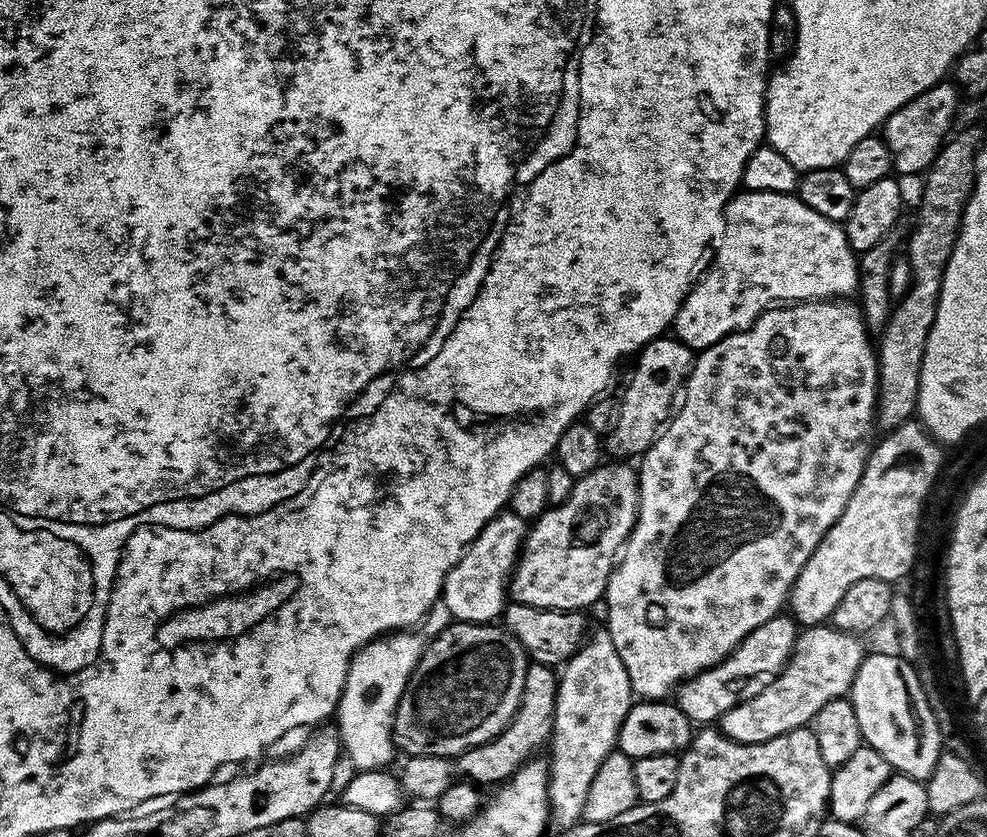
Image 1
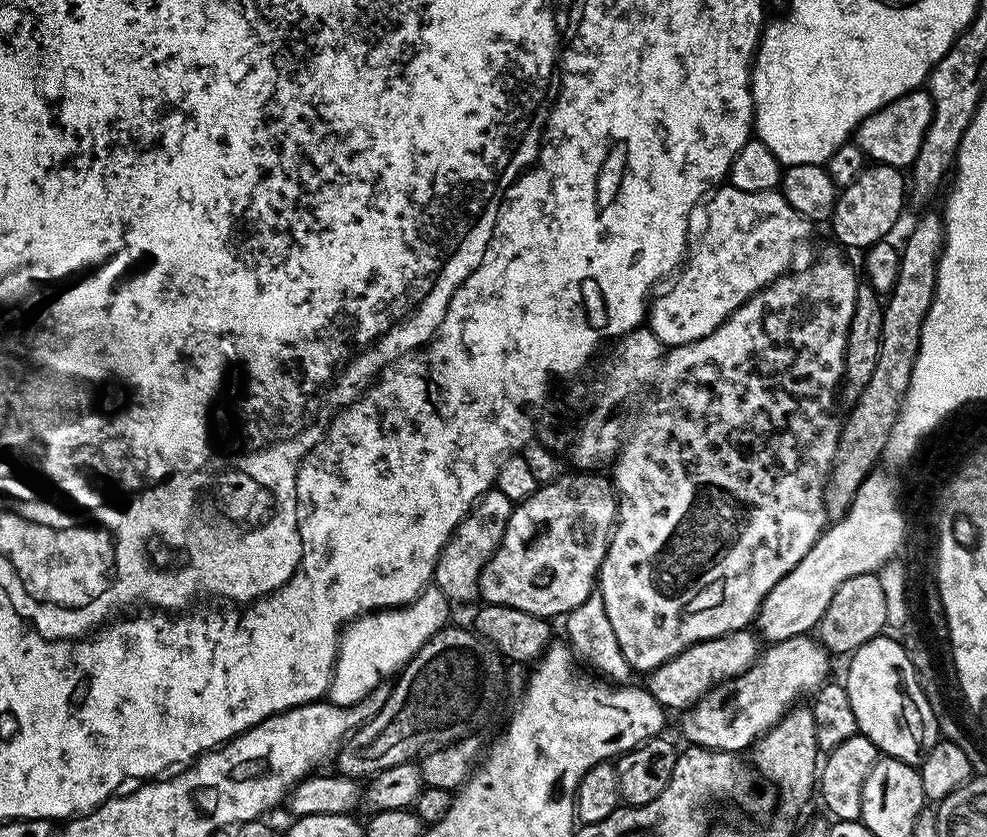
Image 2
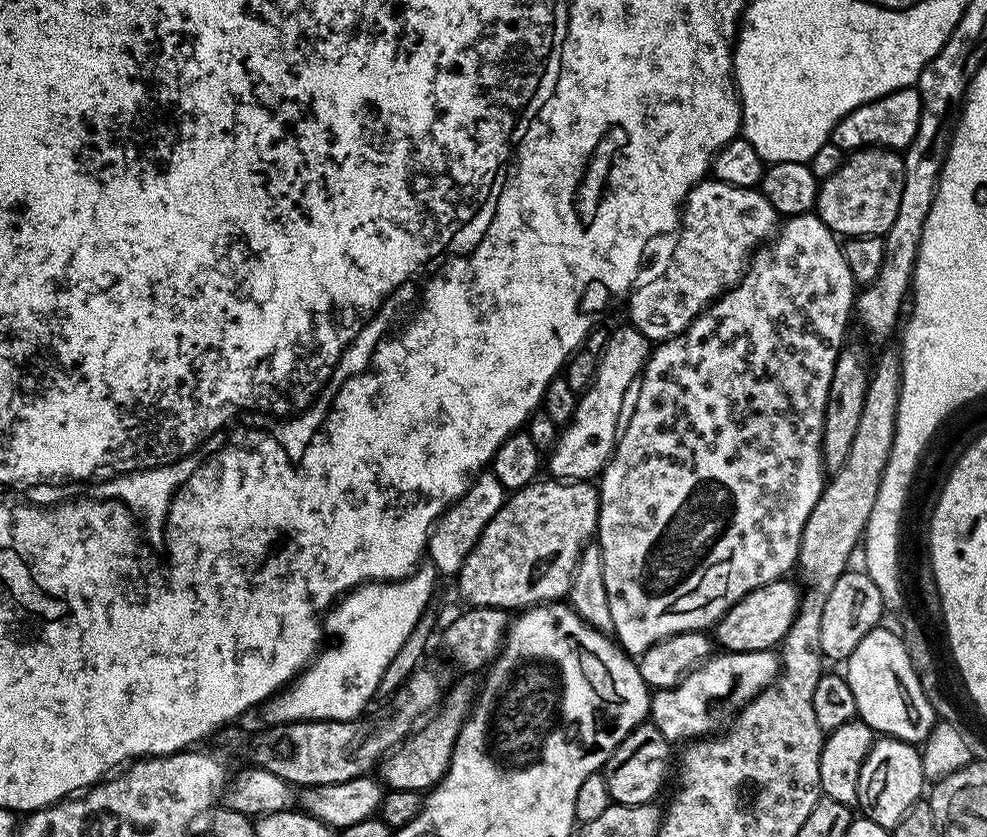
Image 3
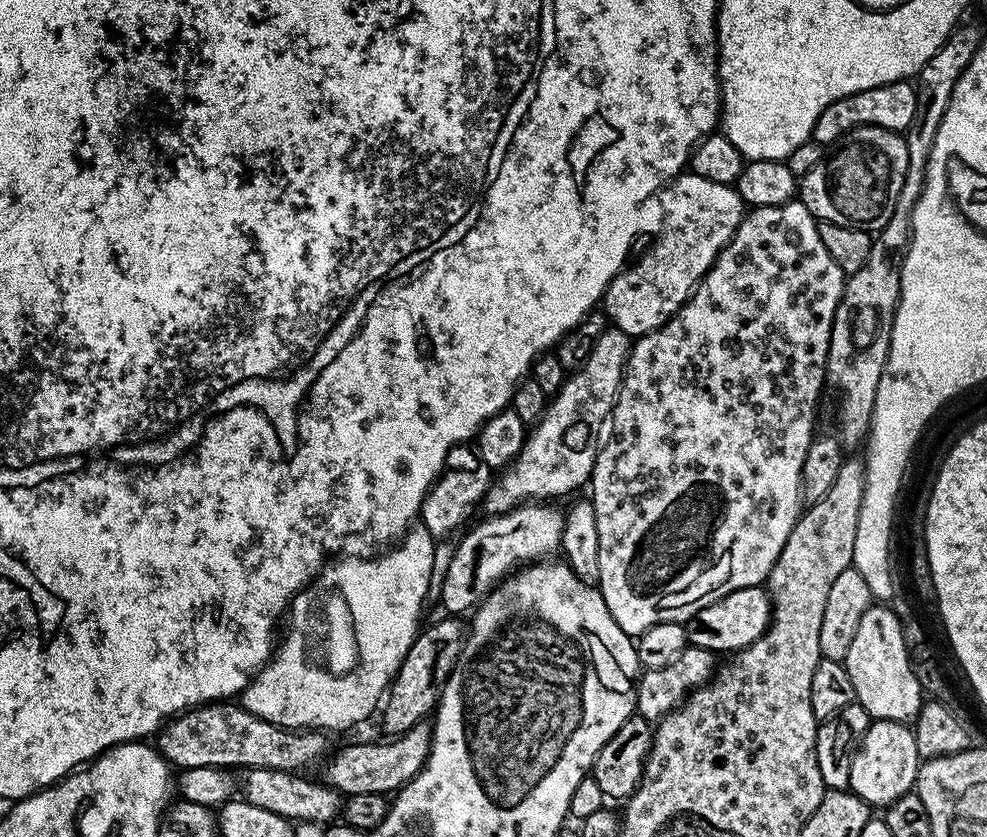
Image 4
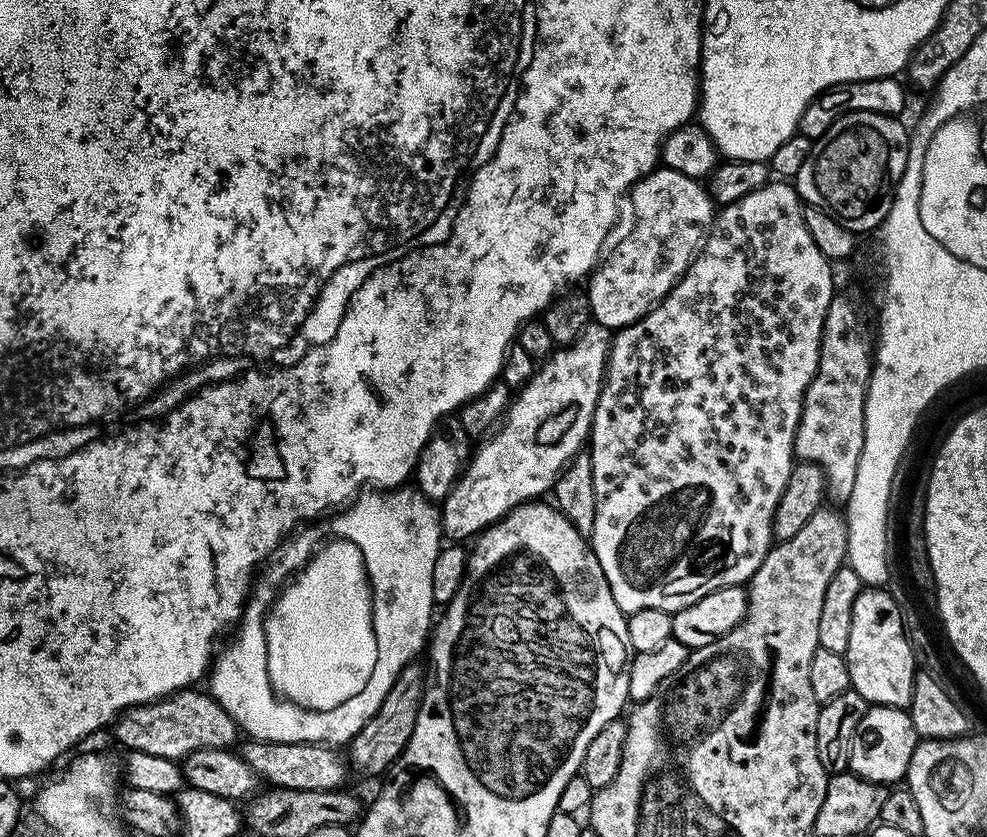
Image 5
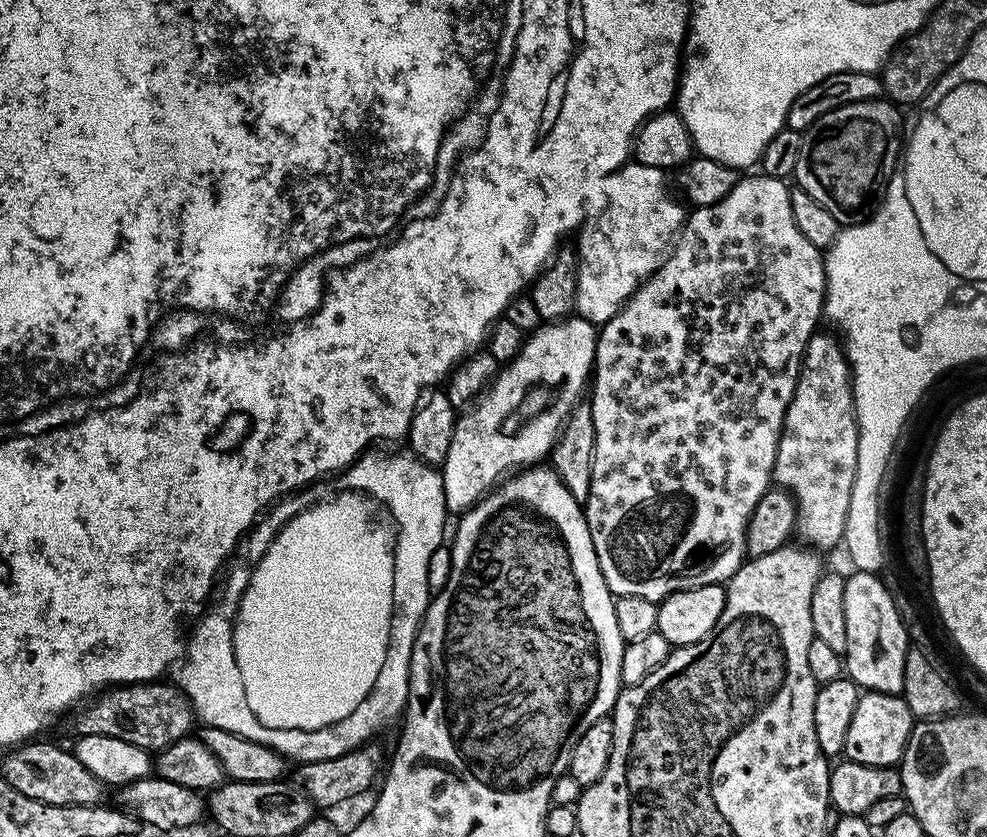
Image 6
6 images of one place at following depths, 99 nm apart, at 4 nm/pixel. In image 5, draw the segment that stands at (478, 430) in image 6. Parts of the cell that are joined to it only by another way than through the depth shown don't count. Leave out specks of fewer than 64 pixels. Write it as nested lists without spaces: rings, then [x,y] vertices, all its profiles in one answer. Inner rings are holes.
[[[595,322],[588,324],[586,330],[579,336],[572,344],[566,344],[557,347],[553,351],[552,355],[547,360],[543,361],[537,367],[536,373],[530,378],[530,382],[526,382],[524,388],[519,389],[511,397],[508,410],[502,417],[502,423],[483,441],[484,444],[475,449],[472,454],[471,460],[468,461],[465,469],[460,474],[460,479],[457,480],[455,486],[452,488],[451,494],[449,494],[442,502],[442,515],[440,517],[440,526],[445,537],[448,536],[449,541],[452,542],[468,542],[473,538],[480,535],[485,528],[489,528],[490,525],[496,523],[497,520],[501,520],[510,510],[514,510],[520,504],[527,504],[535,501],[543,494],[551,493],[552,488],[556,485],[556,479],[560,477],[560,472],[563,471],[566,465],[576,457],[577,454],[589,443],[592,435],[592,419],[594,418],[594,410],[598,406],[598,398],[600,397],[600,388],[604,385],[604,367],[608,365],[608,351],[612,345],[613,333],[606,326],[597,324]]]

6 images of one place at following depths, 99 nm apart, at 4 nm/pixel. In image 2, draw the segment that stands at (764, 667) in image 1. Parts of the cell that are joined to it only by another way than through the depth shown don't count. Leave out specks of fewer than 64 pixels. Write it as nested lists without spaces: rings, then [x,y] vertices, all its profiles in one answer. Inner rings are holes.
[[[739,628],[736,632],[727,632],[718,638],[698,642],[674,658],[662,662],[662,666],[647,673],[646,690],[666,710],[687,710],[698,703],[711,688],[742,675],[751,664],[756,663],[761,652],[762,644],[757,633],[748,628]]]

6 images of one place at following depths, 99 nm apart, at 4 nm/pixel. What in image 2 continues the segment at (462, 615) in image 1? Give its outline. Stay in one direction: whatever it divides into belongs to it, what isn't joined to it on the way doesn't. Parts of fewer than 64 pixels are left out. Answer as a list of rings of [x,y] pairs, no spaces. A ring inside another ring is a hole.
[[[495,486],[488,489],[485,496],[477,500],[476,505],[462,518],[462,522],[452,532],[446,546],[438,554],[434,584],[440,587],[444,596],[452,600],[476,600],[479,590],[479,575],[487,560],[495,553],[502,542],[503,531],[510,519],[514,502],[502,494]]]

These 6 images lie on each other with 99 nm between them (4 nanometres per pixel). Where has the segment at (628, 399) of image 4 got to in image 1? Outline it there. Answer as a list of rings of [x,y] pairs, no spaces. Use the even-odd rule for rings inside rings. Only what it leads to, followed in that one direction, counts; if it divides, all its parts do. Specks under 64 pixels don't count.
[[[829,298],[796,302],[791,306],[773,306],[748,328],[731,332],[726,338],[714,342],[714,346],[699,349],[693,359],[678,407],[639,461],[640,493],[636,521],[612,569],[602,601],[603,607],[608,607],[606,627],[614,642],[614,650],[618,650],[618,658],[622,658],[626,674],[630,674],[632,690],[637,697],[644,700],[671,697],[685,680],[713,668],[719,660],[725,660],[739,646],[742,638],[750,634],[750,630],[777,616],[783,609],[780,607],[789,603],[792,583],[798,578],[802,566],[806,566],[810,554],[814,554],[830,526],[838,522],[842,510],[846,510],[846,502],[850,502],[850,494],[854,494],[858,486],[870,451],[868,435],[874,432],[878,390],[877,353],[873,341],[872,344],[868,341],[870,333],[864,326],[859,307],[848,303],[852,302]]]

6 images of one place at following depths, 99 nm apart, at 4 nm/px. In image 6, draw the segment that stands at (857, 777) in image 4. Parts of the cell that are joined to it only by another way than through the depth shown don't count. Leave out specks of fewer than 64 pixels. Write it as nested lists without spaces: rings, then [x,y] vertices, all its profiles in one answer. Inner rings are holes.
[[[865,691],[854,710],[854,718],[850,718],[850,730],[846,730],[843,755],[866,766],[890,768],[899,765],[900,759],[904,757],[913,723],[912,711],[903,698],[887,696],[884,692]]]

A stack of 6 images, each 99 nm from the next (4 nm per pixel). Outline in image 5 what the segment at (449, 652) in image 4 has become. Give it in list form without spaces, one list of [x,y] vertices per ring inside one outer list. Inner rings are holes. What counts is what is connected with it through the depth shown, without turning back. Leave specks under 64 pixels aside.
[[[410,663],[401,670],[386,698],[382,698],[380,709],[365,722],[360,733],[347,745],[346,756],[351,767],[355,771],[357,768],[364,776],[383,777],[404,753],[410,742],[410,734],[414,734],[414,722],[418,722],[418,710],[424,693],[424,682],[421,673],[416,673],[416,667],[415,663]]]

